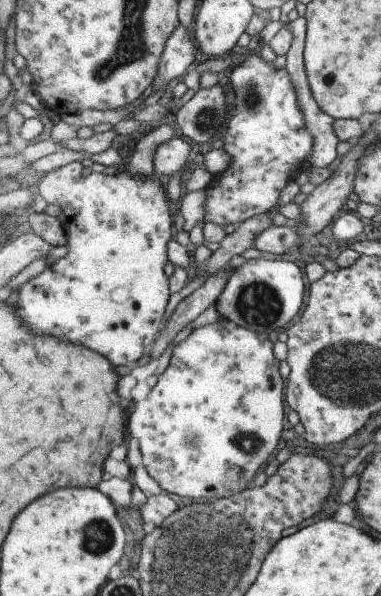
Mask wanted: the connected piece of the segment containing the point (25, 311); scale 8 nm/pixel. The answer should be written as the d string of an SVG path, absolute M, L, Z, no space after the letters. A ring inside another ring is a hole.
M71 162L69 166L65 168L59 168L51 174L47 174L41 182L39 182L39 188L41 188L41 196L51 204L65 204L63 206L63 212L57 216L63 226L65 226L65 232L69 236L69 244L65 246L65 250L61 250L61 258L57 262L53 262L51 266L47 266L47 270L37 276L35 280L23 284L19 288L19 300L17 300L17 312L21 316L21 320L25 322L25 326L29 326L35 334L39 336L57 336L57 338L63 338L65 342L71 342L71 344L77 344L77 346L87 346L95 352L101 352L103 356L107 356L113 366L131 366L133 362L137 362L143 354L149 352L149 348L157 342L157 334L163 332L165 328L165 308L169 304L169 298L171 298L171 280L169 280L169 274L167 274L167 266L169 266L169 242L173 240L173 220L171 220L171 210L169 210L169 200L167 200L167 194L165 194L165 184L161 184L161 176L157 176L155 172L151 176L133 176L125 170L119 170L119 174L115 172L113 176L109 174L103 174L103 172L89 172L85 174L85 168L81 162Z

